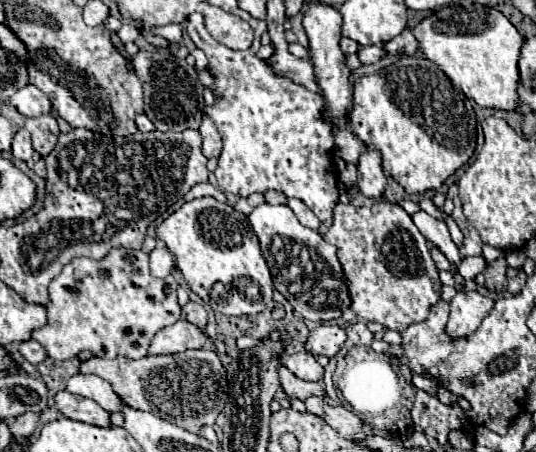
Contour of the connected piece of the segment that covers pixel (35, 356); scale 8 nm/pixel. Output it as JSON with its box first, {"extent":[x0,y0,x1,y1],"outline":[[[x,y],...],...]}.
{"extent":[18,340,48,364],"outline":[[[36,340],[22,342],[22,344],[18,346],[18,350],[20,350],[20,354],[22,354],[28,362],[32,362],[32,364],[40,364],[40,362],[44,362],[44,360],[48,358],[46,348],[44,348],[40,342],[36,342]]]}

